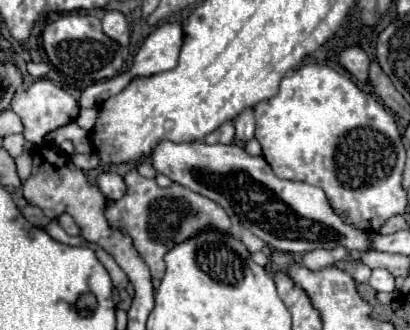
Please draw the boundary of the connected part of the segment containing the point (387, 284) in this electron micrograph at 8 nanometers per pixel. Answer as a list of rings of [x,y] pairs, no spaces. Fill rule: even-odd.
[[[374,269],[370,277],[370,285],[376,291],[394,291],[394,277],[386,269]]]

